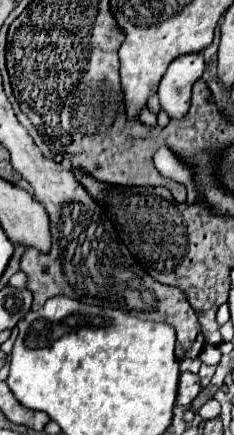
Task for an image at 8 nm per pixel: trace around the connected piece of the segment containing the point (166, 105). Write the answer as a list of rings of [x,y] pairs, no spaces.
[[[200,52],[184,54],[170,64],[158,88],[160,106],[170,118],[174,120],[184,118],[184,114],[190,108],[190,90],[194,82],[202,78],[202,72],[204,72],[204,56]]]

